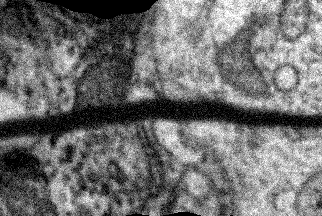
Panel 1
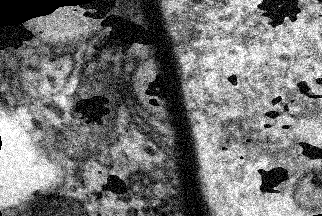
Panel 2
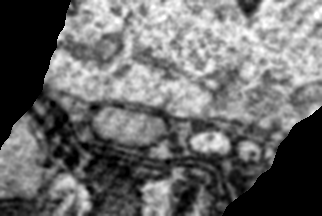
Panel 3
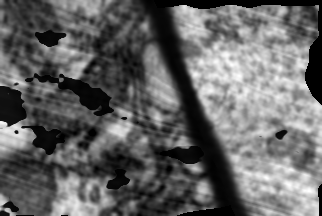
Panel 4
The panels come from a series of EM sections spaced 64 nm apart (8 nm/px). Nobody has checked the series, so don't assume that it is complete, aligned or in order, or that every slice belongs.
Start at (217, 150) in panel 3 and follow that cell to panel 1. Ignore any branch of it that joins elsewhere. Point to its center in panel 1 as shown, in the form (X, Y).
(167, 130)

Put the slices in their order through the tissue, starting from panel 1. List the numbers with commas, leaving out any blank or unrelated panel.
1, 2, 4, 3

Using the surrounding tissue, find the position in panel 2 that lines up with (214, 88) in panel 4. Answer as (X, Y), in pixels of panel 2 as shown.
(192, 71)

